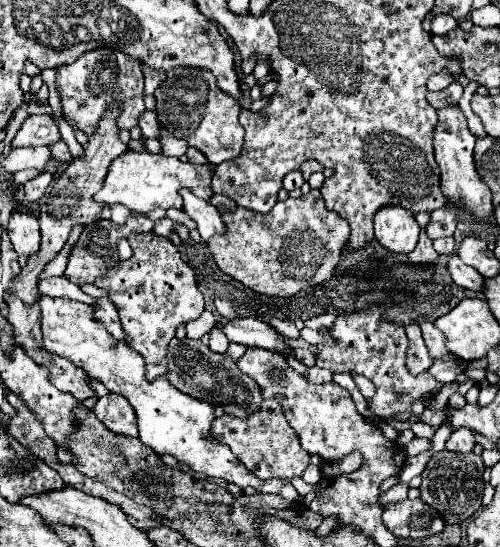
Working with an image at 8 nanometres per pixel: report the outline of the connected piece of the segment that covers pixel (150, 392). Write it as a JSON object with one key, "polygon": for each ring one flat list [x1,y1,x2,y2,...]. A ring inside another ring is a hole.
{"polygon":[[47,295,39,297,41,305,41,349,69,359,77,367,81,367,91,379,101,381,109,391,123,395,137,415,139,425,139,439,155,449,155,453,171,453,177,457,179,463,185,463,191,467,191,471,203,471,209,477,225,479,229,483,239,485,241,489,253,487,257,493,273,493,281,495,287,501,297,501,299,493,291,485,291,481,285,479,257,479,251,471,243,467,243,463,227,449,227,445,219,445,209,437,211,421,215,419,213,407,205,401,193,399,189,395,183,395,179,389,175,389,167,377,159,377,153,383,149,383,143,373,143,357,135,353,131,347,127,347,123,341,115,341,99,321,91,321,91,305,85,305,81,301,73,301,67,297,53,299]]}

